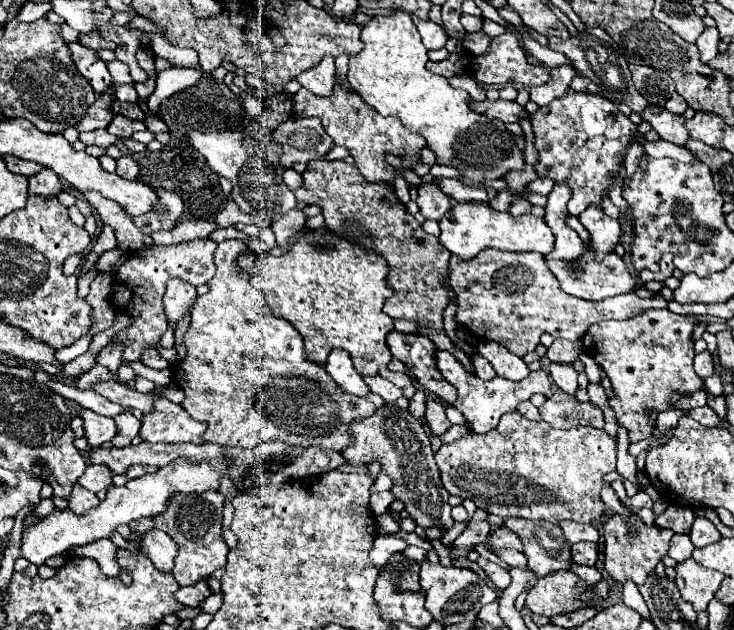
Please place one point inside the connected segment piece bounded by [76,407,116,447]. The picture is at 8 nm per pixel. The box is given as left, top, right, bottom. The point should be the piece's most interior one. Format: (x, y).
(99, 429)

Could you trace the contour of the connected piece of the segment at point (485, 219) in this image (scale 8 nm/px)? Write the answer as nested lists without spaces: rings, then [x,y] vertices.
[[[456,203],[440,221],[440,229],[440,243],[460,259],[472,259],[488,247],[500,251],[538,251],[542,255],[552,253],[554,247],[554,233],[542,217],[532,213],[512,217],[508,211],[496,211],[488,203]]]

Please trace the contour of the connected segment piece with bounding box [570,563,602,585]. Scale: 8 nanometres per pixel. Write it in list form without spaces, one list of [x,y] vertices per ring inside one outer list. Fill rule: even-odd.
[[[572,563],[572,565],[570,565],[570,571],[574,571],[582,581],[586,581],[586,583],[590,583],[590,585],[594,585],[594,583],[598,583],[598,581],[602,579],[602,575],[600,575],[600,571],[598,571],[596,567],[586,567],[586,565],[576,565],[576,563]]]

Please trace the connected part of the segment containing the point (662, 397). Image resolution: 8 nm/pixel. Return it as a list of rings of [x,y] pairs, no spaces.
[[[648,309],[642,311],[626,321],[608,321],[592,325],[584,337],[582,337],[582,351],[588,353],[608,375],[612,381],[614,397],[608,401],[610,407],[616,413],[616,421],[626,427],[628,437],[632,443],[648,439],[654,433],[656,421],[650,419],[652,413],[666,411],[668,399],[676,391],[680,395],[690,395],[702,387],[702,379],[694,373],[692,359],[694,359],[694,341],[692,341],[692,329],[698,321],[682,315],[674,315],[668,309]]]

